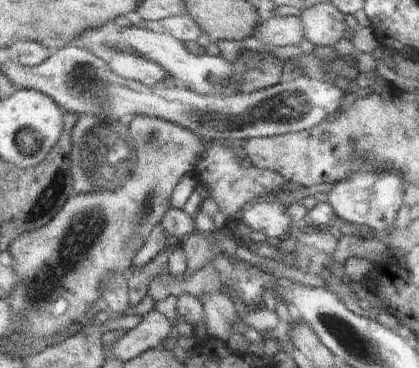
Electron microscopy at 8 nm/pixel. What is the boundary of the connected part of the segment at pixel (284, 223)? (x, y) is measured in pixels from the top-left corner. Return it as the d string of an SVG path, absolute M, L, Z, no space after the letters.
M280 199L272 201L262 201L247 205L238 215L243 223L253 231L258 231L268 237L280 237L288 233L295 224L293 217L287 212L287 205L284 205Z

